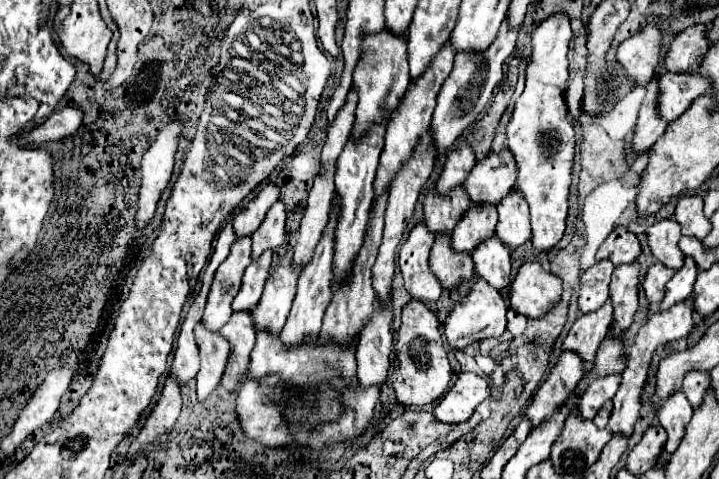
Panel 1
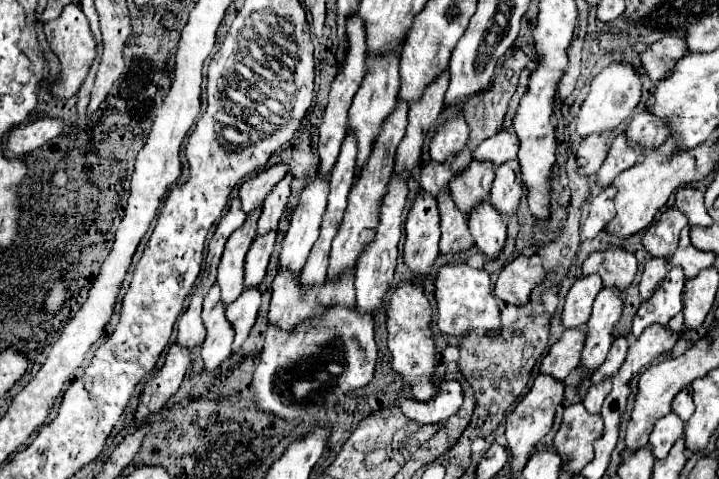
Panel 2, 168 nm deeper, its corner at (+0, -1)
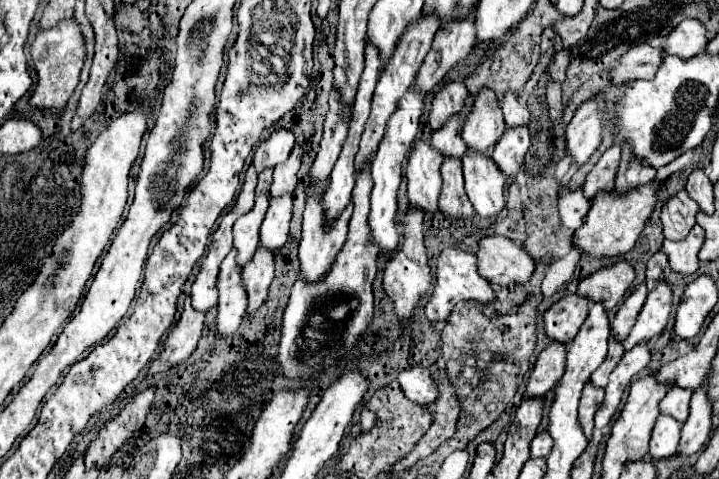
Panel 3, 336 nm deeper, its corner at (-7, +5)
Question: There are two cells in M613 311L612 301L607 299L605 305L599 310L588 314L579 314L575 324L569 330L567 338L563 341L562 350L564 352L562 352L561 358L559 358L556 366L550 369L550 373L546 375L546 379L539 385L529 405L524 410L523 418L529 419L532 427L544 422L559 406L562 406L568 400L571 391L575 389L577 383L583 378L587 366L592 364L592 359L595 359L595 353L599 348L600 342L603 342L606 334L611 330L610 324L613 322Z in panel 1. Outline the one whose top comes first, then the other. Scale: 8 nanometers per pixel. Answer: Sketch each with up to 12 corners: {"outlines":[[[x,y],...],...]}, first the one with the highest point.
{"outlines":[[[613,303],[579,314],[563,341],[587,366],[613,322]],[[562,353],[524,410],[532,427],[568,400],[587,365]]]}

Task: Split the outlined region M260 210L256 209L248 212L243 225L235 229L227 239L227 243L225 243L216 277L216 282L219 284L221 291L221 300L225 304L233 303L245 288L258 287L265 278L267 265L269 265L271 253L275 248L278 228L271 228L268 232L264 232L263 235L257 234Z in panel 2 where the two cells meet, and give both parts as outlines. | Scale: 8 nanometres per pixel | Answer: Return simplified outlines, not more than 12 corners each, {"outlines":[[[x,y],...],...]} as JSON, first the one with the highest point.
{"outlines":[[[260,210],[248,212],[231,233],[216,282],[225,304],[245,289],[247,250],[256,239]],[[278,228],[256,235],[246,253],[245,288],[265,278]]]}

